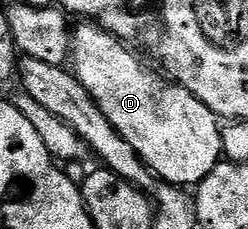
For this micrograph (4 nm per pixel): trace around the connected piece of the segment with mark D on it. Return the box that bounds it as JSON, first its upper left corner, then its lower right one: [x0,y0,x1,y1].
[72,22,224,186]

